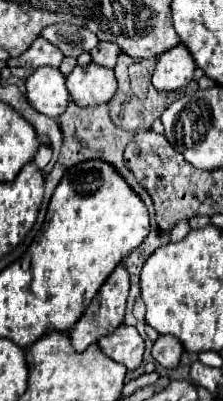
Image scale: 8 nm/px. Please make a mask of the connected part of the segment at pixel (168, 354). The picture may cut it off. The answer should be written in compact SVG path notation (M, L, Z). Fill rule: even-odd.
M160 335L160 337L154 341L152 357L154 357L162 367L172 369L172 367L178 365L182 351L184 351L184 347L182 347L182 343L180 343L174 335Z

